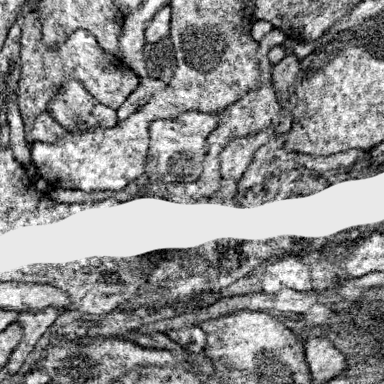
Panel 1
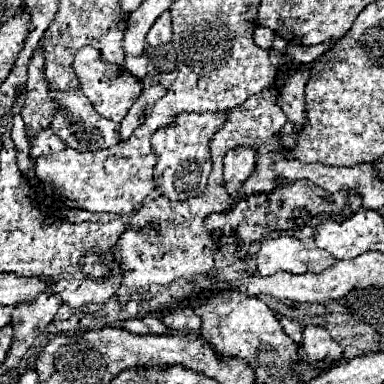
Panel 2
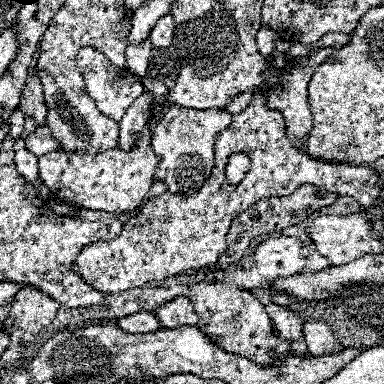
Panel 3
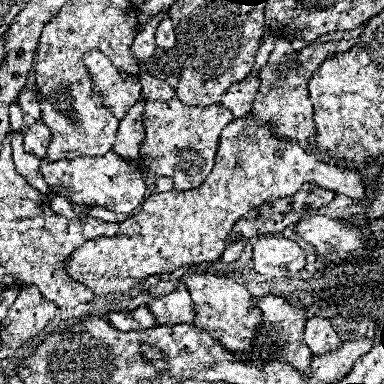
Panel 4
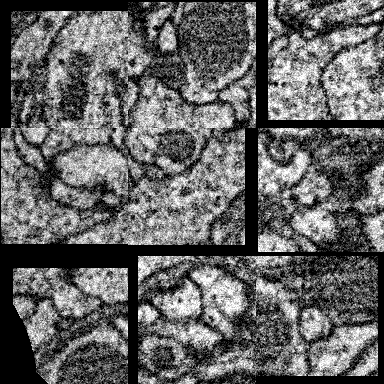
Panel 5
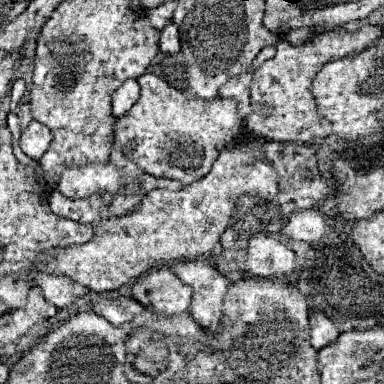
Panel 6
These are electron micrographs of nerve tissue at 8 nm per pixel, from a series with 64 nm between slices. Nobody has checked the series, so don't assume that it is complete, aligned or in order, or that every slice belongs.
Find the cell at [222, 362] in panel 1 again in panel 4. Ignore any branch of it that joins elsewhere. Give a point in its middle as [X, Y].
[227, 309]

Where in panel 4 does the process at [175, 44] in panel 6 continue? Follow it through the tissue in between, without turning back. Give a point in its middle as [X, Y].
[165, 33]

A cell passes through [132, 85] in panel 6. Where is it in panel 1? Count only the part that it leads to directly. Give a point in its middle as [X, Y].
[103, 73]

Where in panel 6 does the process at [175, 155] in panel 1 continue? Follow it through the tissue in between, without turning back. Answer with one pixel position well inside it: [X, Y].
[168, 134]

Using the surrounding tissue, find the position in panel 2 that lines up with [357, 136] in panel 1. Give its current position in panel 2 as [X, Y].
[360, 148]

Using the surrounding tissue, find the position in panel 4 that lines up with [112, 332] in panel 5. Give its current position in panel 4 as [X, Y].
[100, 320]

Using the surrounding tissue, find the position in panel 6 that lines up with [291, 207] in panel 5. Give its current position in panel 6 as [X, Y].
[289, 211]

